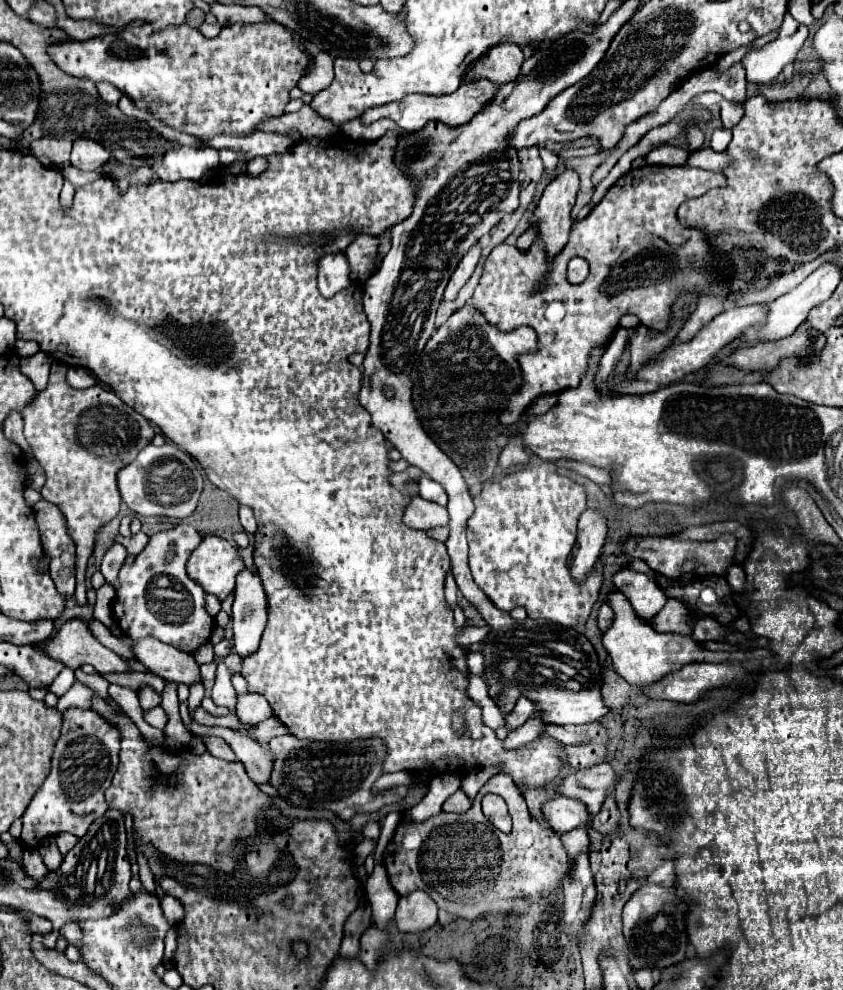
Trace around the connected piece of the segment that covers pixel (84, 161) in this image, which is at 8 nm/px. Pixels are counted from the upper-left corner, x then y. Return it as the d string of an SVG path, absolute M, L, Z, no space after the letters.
M76 140L74 148L72 148L72 158L70 162L80 168L80 170L102 170L102 166L110 160L110 152L106 148L102 148L100 144L92 142L92 140Z

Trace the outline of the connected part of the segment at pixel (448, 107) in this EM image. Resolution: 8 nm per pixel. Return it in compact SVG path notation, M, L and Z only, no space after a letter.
M478 80L478 82L462 82L462 86L458 88L458 92L448 94L448 96L420 96L420 94L412 94L406 96L400 102L392 102L380 108L370 108L364 112L364 116L360 118L364 124L372 124L380 118L390 118L398 124L400 130L408 130L408 132L418 132L422 128L426 128L428 122L442 122L450 128L454 126L462 126L468 124L478 112L482 112L486 108L486 104L490 104L494 100L494 94L498 92L498 86L488 82L488 80Z

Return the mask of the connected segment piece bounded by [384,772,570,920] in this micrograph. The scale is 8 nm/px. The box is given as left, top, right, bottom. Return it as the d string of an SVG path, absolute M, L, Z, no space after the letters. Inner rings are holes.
M500 772L482 786L472 808L464 814L440 812L422 824L410 822L402 816L394 838L384 850L384 868L398 896L424 890L440 910L456 918L474 920L490 912L512 912L524 908L518 904L522 900L532 902L546 898L558 882L570 874L570 858L562 848L560 836L550 828L540 826L530 816L520 788L508 774ZM488 792L506 800L514 820L514 830L510 834L496 830L482 814L480 802ZM408 830L418 830L422 834L422 846L418 850L406 850L402 846L402 836Z

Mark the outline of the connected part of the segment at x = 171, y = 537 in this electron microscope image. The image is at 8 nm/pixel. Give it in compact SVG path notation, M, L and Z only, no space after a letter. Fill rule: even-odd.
M178 524L172 530L158 532L150 538L142 554L134 564L124 564L120 570L120 588L114 600L114 622L132 640L154 636L156 640L180 648L182 652L196 652L206 640L210 640L214 620L204 610L204 590L186 574L186 562L192 550L200 544L200 534L188 526ZM174 546L174 558L166 562L168 550Z

